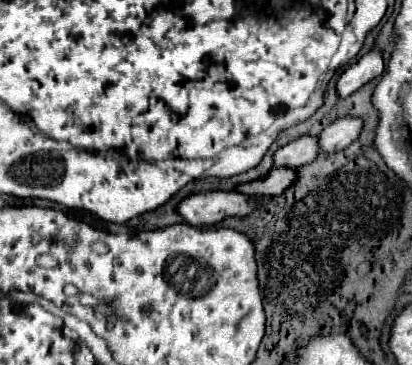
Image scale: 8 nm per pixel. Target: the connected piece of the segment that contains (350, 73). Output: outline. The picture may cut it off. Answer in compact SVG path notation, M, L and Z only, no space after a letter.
M375 48L375 50L367 52L365 56L361 56L359 62L355 62L353 66L349 66L341 74L341 78L337 80L339 96L347 98L349 94L353 94L355 90L359 90L363 84L367 84L369 80L373 80L381 72L383 72L383 56L381 56L381 50Z

